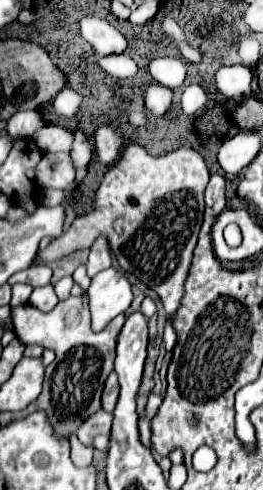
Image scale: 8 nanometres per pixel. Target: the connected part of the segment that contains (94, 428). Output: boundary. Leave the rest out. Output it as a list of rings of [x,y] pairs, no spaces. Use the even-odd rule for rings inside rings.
[[[103,409],[97,411],[97,413],[93,413],[93,415],[89,415],[89,417],[81,423],[81,427],[77,429],[79,441],[81,441],[83,445],[91,445],[91,441],[93,441],[95,435],[109,435],[109,431],[111,431],[111,421],[113,421],[113,415],[107,413],[107,411],[103,411]]]

